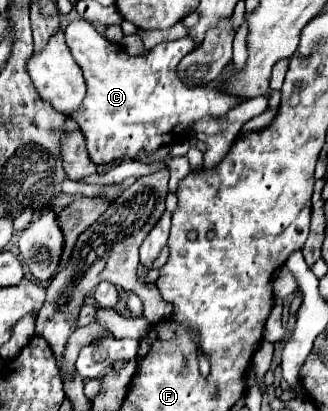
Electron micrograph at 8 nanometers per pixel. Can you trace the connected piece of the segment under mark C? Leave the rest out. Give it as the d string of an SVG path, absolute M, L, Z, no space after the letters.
M82 18L72 20L66 26L64 36L66 46L72 50L74 60L84 72L88 88L80 110L72 114L72 118L80 124L88 154L96 164L112 162L116 158L138 160L142 152L150 154L160 146L170 146L174 138L184 138L202 118L224 118L240 104L238 96L224 92L220 86L234 72L232 62L226 64L216 80L204 84L202 90L184 86L178 75L172 72L184 54L196 50L192 36L162 42L140 56L130 56L120 48L120 44L104 40L96 28Z

